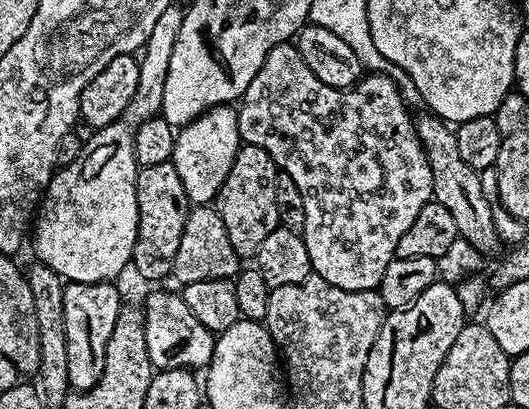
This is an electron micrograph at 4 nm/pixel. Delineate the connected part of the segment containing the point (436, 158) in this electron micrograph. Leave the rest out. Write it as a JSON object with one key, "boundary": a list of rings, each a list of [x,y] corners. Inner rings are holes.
{"boundary":[[[416,114],[414,121],[419,143],[423,147],[425,157],[429,161],[429,169],[433,173],[431,194],[434,202],[445,205],[445,209],[449,209],[449,214],[453,216],[453,222],[457,225],[459,238],[467,241],[473,249],[482,253],[497,250],[501,247],[501,240],[495,228],[493,209],[490,208],[484,190],[481,189],[484,176],[480,172],[469,169],[469,165],[465,165],[465,160],[457,150],[457,137],[454,130],[438,115],[426,114]]]}

